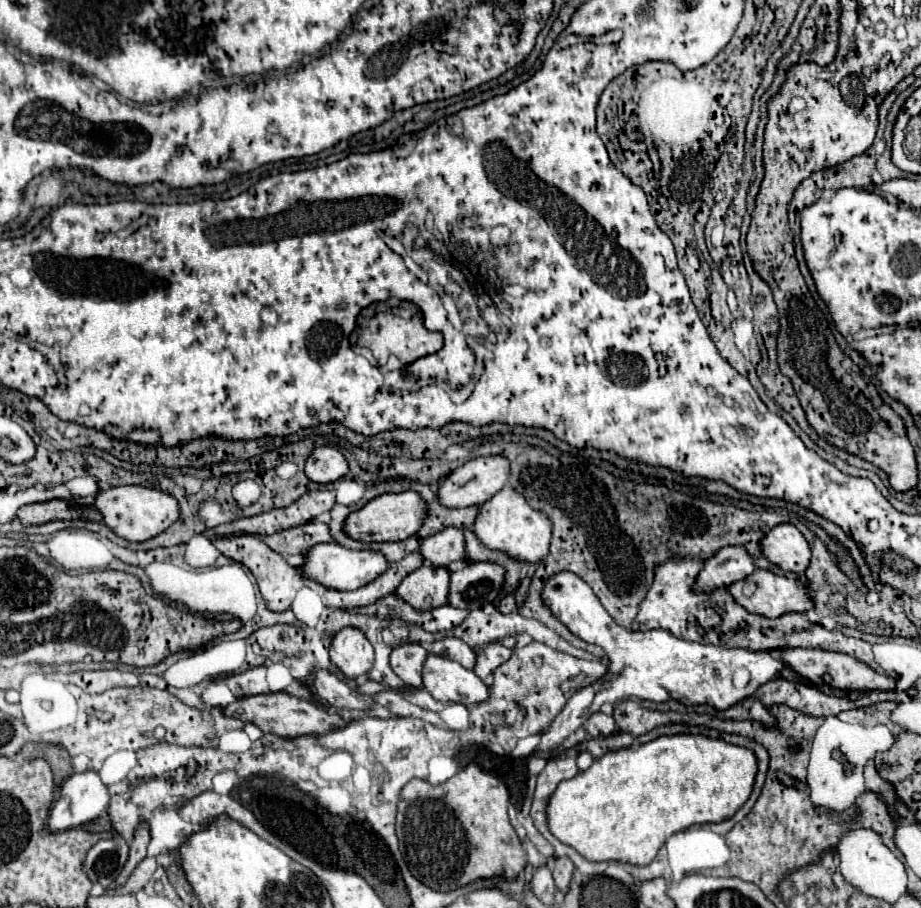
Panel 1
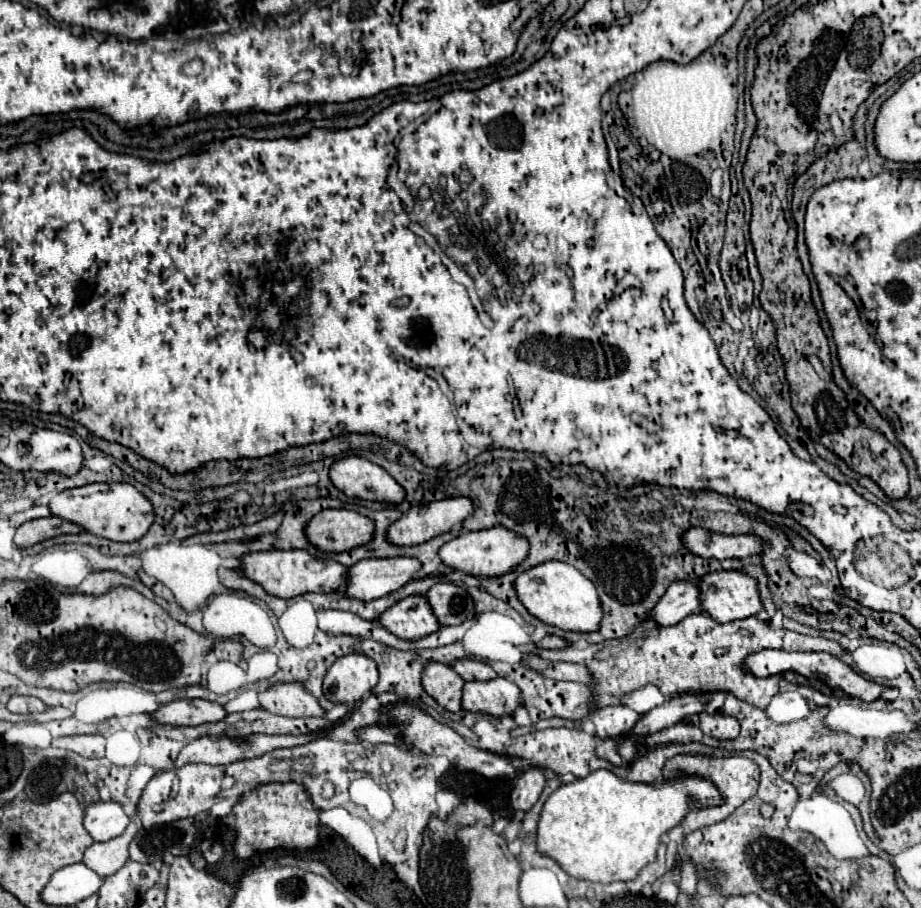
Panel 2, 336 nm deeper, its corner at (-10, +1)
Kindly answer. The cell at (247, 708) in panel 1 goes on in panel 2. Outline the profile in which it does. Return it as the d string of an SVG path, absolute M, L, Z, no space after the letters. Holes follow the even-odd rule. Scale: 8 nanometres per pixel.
M176 699L160 705L156 711L150 713L150 717L160 725L188 727L208 721L220 721L226 717L226 711L222 705L204 699Z

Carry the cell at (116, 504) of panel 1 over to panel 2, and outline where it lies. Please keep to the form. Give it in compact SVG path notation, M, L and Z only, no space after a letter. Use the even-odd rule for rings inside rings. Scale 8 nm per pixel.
M92 483L92 485L82 485L76 489L62 491L54 495L48 503L48 509L52 517L66 519L70 523L80 525L84 531L112 539L112 541L138 541L154 523L154 513L150 501L132 485L128 483Z

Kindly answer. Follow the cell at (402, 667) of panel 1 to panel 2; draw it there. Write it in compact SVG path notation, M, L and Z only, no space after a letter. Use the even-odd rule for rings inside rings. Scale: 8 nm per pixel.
M430 663L422 673L422 685L426 693L444 709L462 711L462 687L464 679L444 663Z

